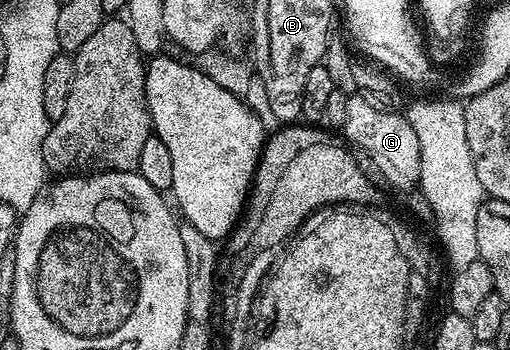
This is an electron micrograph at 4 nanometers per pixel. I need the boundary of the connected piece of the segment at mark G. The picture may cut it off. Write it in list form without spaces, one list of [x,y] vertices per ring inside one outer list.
[[[348,95],[341,132],[342,135],[347,135],[346,143],[352,149],[360,153],[363,151],[371,159],[372,166],[383,175],[384,185],[392,184],[395,188],[407,188],[406,190],[414,189],[418,185],[421,174],[421,146],[417,144],[416,131],[413,126],[409,126],[402,111],[377,110],[369,106],[363,96]]]

